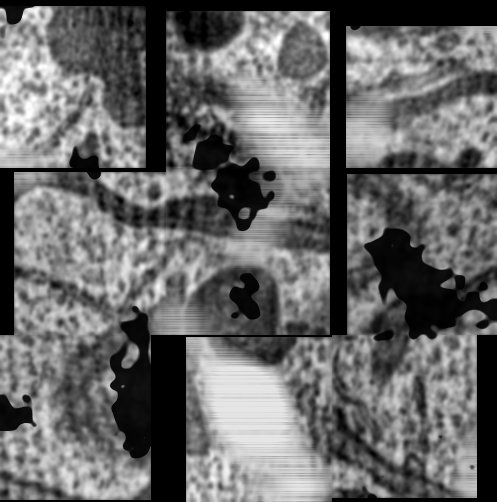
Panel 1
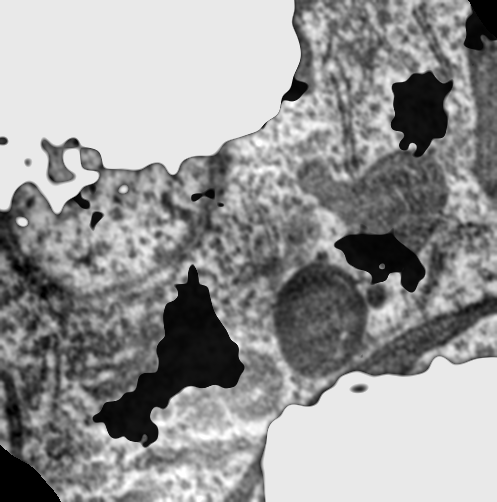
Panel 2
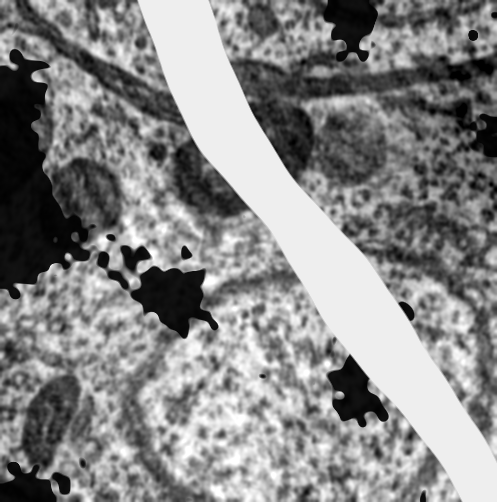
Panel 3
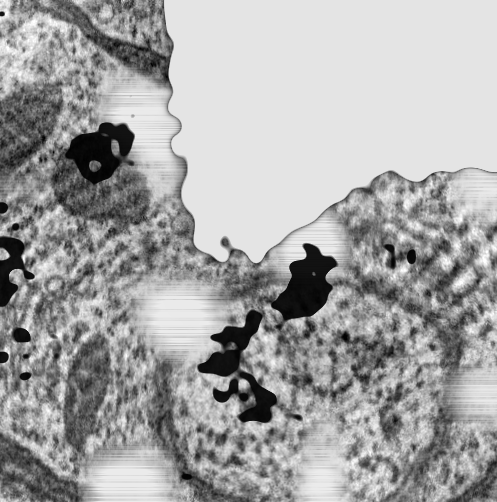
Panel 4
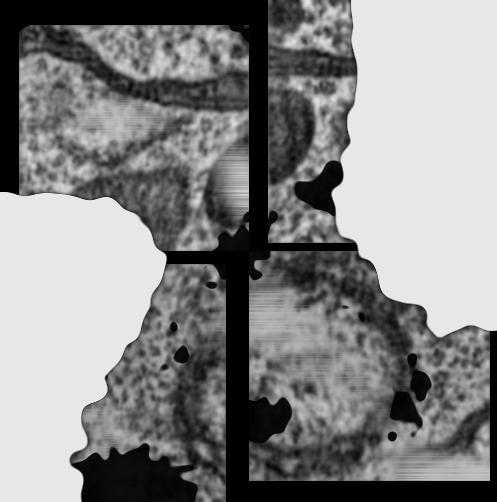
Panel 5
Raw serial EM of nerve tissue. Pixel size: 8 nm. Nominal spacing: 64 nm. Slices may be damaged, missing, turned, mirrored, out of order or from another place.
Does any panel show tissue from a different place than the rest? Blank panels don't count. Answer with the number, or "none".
none

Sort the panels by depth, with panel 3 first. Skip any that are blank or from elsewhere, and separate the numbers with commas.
3, 4, 2, 5, 1

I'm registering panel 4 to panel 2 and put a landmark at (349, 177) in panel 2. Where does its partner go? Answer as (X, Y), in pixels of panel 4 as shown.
(123, 229)

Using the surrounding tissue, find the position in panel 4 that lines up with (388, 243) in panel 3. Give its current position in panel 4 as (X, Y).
(356, 256)

